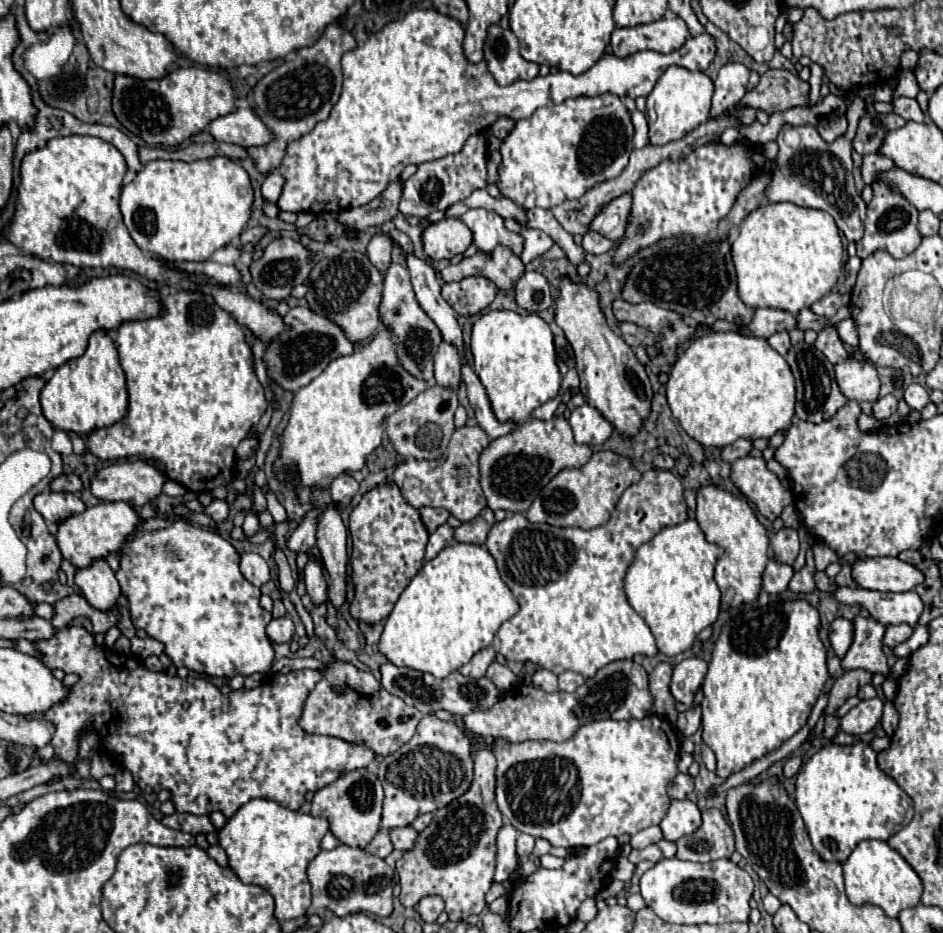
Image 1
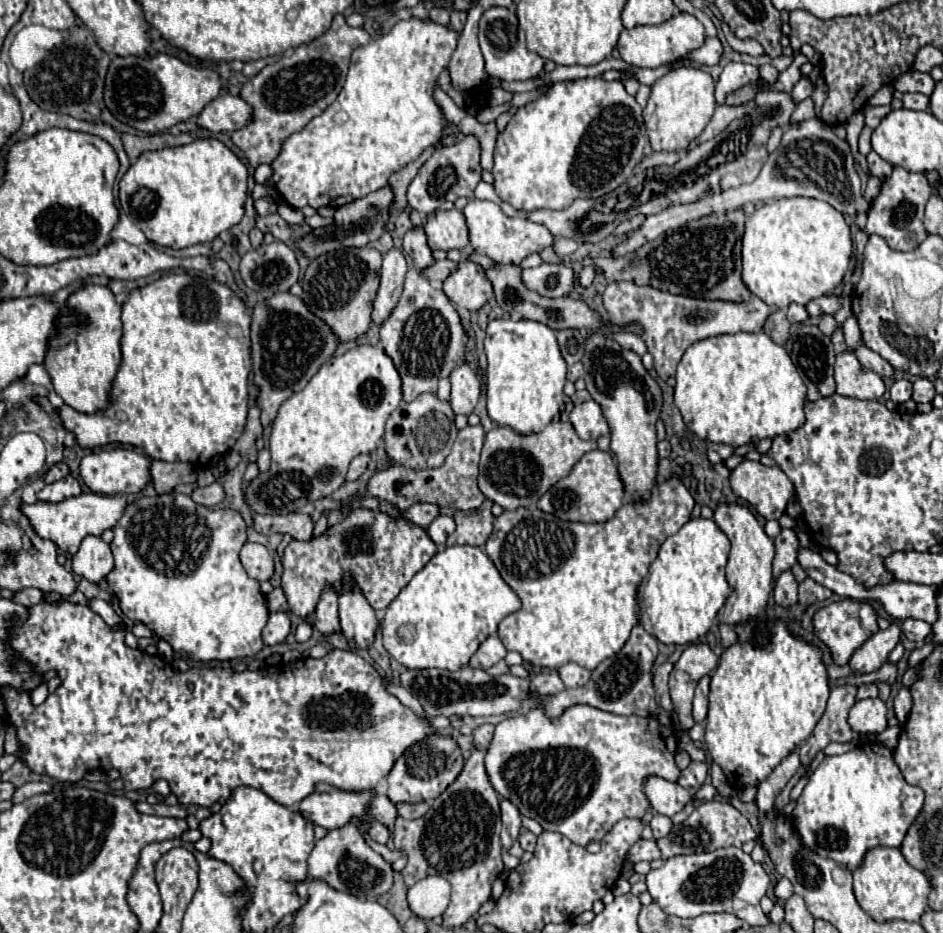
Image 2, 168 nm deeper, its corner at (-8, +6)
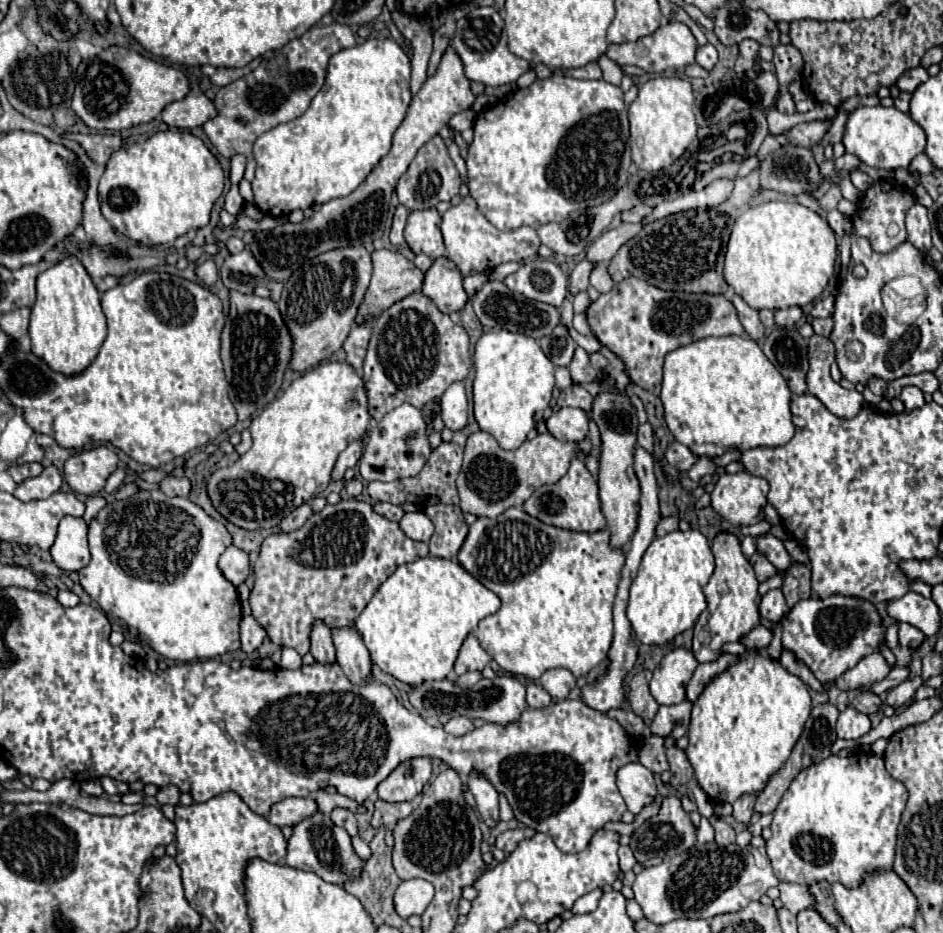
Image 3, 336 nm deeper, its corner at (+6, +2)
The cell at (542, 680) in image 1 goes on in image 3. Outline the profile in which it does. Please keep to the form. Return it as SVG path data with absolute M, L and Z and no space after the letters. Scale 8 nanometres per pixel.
M533 682L533 684L527 686L527 704L529 704L531 708L543 710L543 708L547 708L551 702L553 702L553 698L551 698L539 684Z

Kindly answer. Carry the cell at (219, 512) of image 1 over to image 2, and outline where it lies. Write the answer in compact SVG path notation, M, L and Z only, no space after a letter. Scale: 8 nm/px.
M213 482L211 486L205 486L205 488L197 488L191 498L197 502L197 504L203 504L207 508L213 508L217 504L221 504L225 500L225 490L219 482Z

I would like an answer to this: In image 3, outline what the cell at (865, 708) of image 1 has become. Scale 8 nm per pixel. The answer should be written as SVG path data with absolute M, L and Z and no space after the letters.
M847 708L839 714L837 720L837 736L843 740L857 740L863 734L867 734L871 730L871 722L869 716L857 712L855 708Z

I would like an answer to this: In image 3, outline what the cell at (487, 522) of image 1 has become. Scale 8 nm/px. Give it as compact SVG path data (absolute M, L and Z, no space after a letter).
M431 504L423 510L435 526L435 532L429 540L431 556L453 560L467 538L469 526L463 520L463 512L453 504Z

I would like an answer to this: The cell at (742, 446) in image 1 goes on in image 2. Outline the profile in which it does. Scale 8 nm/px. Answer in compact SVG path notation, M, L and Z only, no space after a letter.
M709 444L707 454L711 462L725 462L729 456L735 454L735 448L729 444Z

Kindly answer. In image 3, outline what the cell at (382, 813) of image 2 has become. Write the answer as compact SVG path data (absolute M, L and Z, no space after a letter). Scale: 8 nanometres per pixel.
M317 790L315 802L317 802L317 808L325 814L331 814L333 808L349 808L351 812L363 812L363 808L355 800L349 800L341 794L329 794L327 790Z

